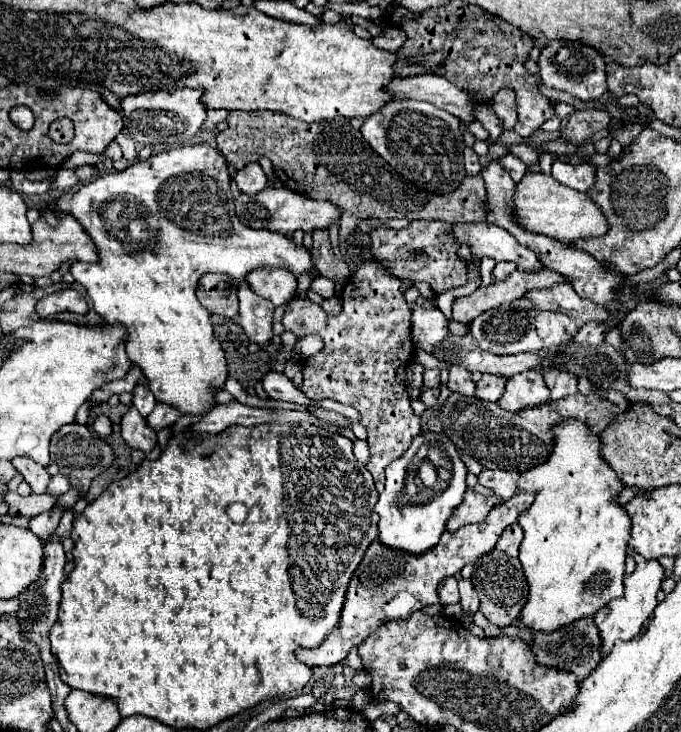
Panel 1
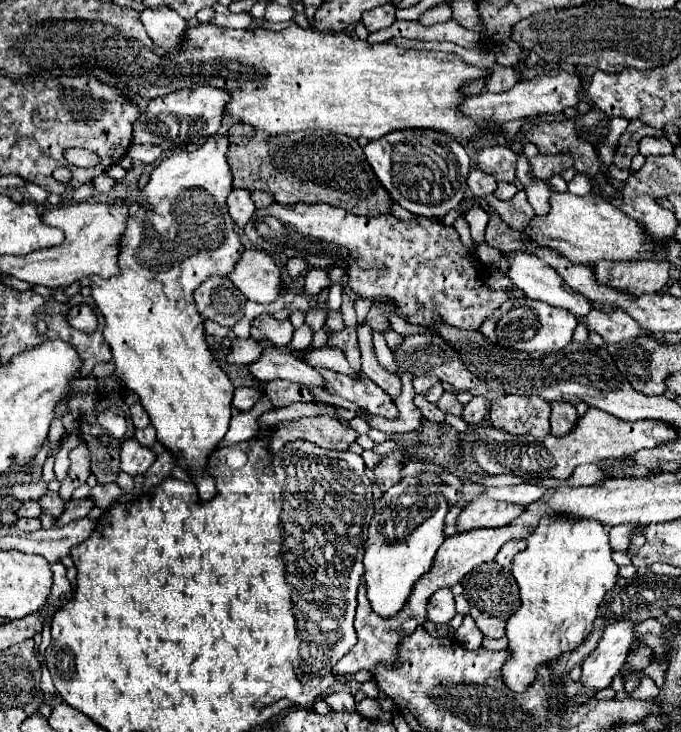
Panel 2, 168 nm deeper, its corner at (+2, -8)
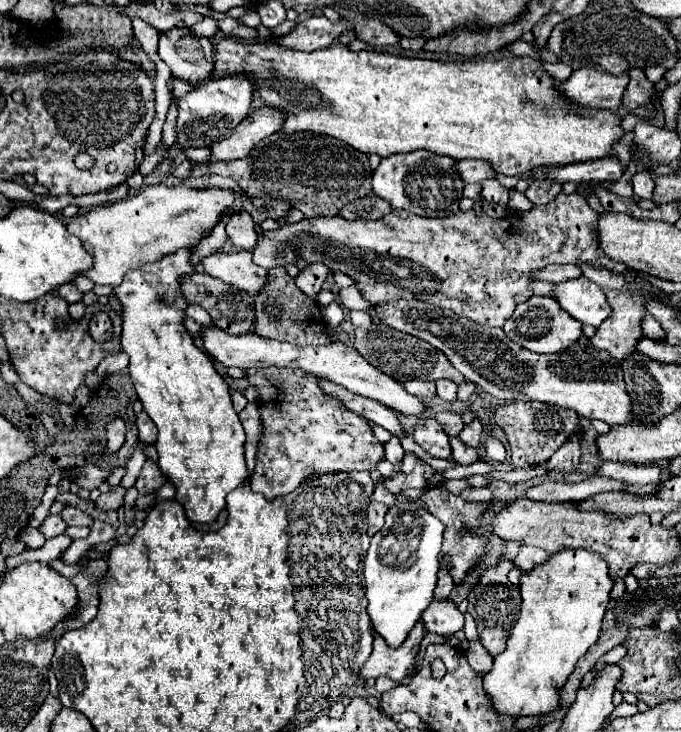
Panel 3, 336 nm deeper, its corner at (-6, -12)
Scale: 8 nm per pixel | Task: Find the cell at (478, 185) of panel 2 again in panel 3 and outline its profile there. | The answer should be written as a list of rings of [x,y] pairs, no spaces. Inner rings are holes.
[[[484,180],[482,182],[482,198],[500,206],[508,204],[508,188],[504,188],[498,180]]]

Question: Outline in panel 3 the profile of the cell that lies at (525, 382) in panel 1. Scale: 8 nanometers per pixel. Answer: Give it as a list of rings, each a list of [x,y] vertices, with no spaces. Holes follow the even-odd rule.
[[[518,400],[498,406],[494,418],[508,438],[512,450],[512,464],[516,468],[524,468],[548,460],[556,452],[556,448],[560,448],[560,444],[564,444],[564,440],[580,428],[580,418],[576,416],[576,412],[568,412],[564,408],[552,408],[552,404],[540,404],[540,402]]]

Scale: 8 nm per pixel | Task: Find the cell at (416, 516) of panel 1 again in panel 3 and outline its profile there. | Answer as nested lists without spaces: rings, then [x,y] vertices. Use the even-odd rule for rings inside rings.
[[[398,500],[386,514],[386,522],[370,538],[368,560],[364,560],[368,614],[374,630],[396,648],[404,642],[412,626],[434,598],[436,572],[440,568],[444,524],[428,510],[410,510],[408,500]],[[414,528],[414,530],[412,530]],[[390,542],[390,544],[388,544]]]

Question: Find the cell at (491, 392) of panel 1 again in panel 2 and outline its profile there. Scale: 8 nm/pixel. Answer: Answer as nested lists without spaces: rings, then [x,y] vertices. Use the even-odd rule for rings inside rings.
[[[474,396],[470,404],[464,406],[464,412],[462,412],[462,418],[468,422],[468,424],[480,424],[484,420],[484,416],[488,414],[488,408],[486,408],[486,398],[484,396]]]

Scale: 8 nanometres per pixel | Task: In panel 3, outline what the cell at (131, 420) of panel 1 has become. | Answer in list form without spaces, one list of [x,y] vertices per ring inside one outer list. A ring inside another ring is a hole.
[[[146,460],[146,464],[142,466],[142,472],[140,472],[140,476],[138,476],[134,486],[138,488],[140,494],[148,494],[148,492],[158,490],[166,480],[168,478],[162,474],[160,466],[154,460]]]

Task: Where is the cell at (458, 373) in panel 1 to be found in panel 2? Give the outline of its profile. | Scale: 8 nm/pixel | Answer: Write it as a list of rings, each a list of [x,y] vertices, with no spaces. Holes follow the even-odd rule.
[[[444,392],[444,396],[438,400],[438,404],[436,404],[442,412],[446,412],[446,414],[454,414],[454,416],[460,416],[462,414],[462,406],[460,406],[460,402],[456,400],[456,394],[454,392]]]

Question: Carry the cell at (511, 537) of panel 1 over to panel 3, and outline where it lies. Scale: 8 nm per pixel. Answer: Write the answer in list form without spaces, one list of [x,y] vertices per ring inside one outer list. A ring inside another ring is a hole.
[[[522,546],[520,548],[520,554],[518,554],[518,558],[514,560],[514,564],[520,568],[520,570],[526,570],[526,568],[534,568],[536,564],[540,564],[540,562],[544,562],[544,560],[548,560],[548,552],[544,552],[544,550],[540,550],[540,548],[536,548],[536,546]]]

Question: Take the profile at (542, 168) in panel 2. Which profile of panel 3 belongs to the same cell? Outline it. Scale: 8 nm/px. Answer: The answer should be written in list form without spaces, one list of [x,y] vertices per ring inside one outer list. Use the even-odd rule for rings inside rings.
[[[532,180],[524,194],[534,204],[548,204],[560,192],[562,192],[562,186],[558,182],[552,182],[552,180]]]

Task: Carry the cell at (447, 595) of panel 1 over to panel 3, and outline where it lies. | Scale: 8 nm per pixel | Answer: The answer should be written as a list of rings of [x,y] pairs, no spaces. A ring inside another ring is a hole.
[[[450,598],[432,600],[432,604],[422,614],[422,622],[428,632],[446,636],[446,634],[456,634],[464,628],[464,614]]]

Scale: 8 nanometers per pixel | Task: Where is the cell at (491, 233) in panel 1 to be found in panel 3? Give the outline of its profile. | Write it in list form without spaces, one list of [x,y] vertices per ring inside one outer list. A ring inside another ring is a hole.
[[[580,276],[554,284],[552,298],[582,324],[598,328],[610,316],[610,306],[596,282]]]

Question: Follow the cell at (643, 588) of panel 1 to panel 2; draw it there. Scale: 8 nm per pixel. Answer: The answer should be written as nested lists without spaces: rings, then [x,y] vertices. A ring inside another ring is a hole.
[[[620,620],[620,622],[616,622],[616,624],[610,624],[610,626],[604,630],[602,640],[598,642],[598,648],[596,648],[596,650],[584,660],[584,664],[582,664],[582,676],[580,676],[580,680],[578,680],[578,682],[574,682],[574,680],[568,680],[568,682],[566,682],[566,706],[586,704],[588,700],[592,700],[592,698],[596,696],[598,690],[610,688],[614,676],[620,672],[622,664],[626,662],[630,644],[634,642],[632,628],[634,628],[634,624]]]

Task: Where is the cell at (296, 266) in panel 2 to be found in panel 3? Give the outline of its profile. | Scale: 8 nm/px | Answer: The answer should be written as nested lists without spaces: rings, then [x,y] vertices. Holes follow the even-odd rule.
[[[272,268],[268,272],[268,288],[256,296],[256,328],[254,332],[272,340],[290,344],[328,344],[328,328],[322,320],[318,302],[310,300],[296,284],[294,278],[284,268]]]

